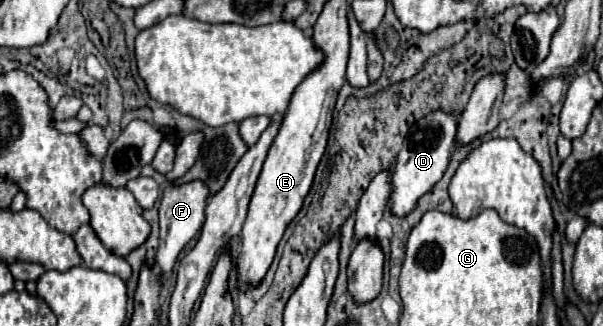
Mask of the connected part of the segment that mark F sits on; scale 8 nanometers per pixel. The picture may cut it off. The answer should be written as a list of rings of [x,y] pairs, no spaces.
[[[145,166],[143,176],[153,176],[159,186],[163,188],[163,198],[161,198],[161,206],[159,206],[159,224],[161,224],[161,236],[159,236],[159,250],[157,250],[157,264],[163,272],[163,276],[167,278],[167,274],[171,272],[179,252],[185,248],[185,244],[199,232],[199,228],[203,226],[205,220],[205,206],[207,206],[207,198],[209,198],[209,186],[203,180],[193,180],[187,184],[173,184],[169,182],[163,174],[159,174],[157,170],[153,170],[151,166]]]

